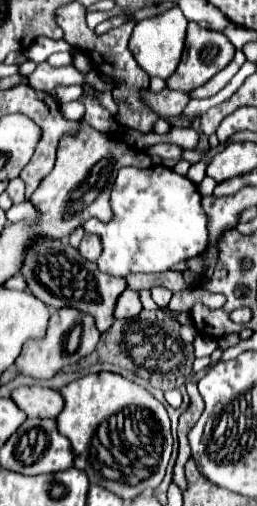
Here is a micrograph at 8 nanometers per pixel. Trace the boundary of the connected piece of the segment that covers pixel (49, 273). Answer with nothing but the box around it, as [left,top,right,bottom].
[21,238,127,332]

